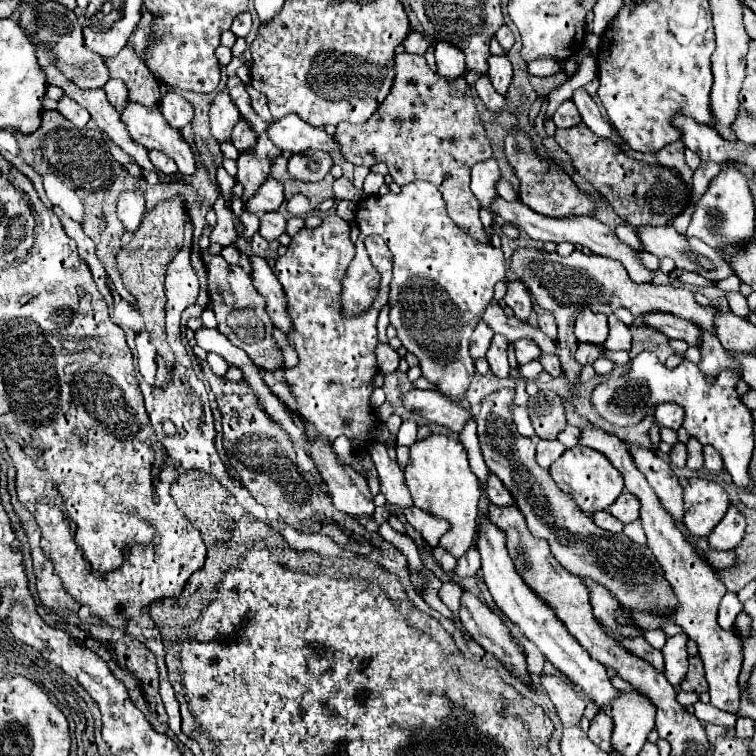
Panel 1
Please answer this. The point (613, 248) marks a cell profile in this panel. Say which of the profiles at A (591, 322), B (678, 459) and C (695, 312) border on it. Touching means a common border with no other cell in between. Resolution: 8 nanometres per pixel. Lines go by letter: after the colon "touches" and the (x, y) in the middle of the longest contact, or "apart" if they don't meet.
A: apart
B: apart
C: touches (623, 267)

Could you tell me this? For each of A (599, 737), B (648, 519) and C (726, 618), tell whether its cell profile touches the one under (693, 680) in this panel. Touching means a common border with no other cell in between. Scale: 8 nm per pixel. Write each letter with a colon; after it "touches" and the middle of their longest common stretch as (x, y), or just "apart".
A: apart
B: touches (704, 672)
C: apart

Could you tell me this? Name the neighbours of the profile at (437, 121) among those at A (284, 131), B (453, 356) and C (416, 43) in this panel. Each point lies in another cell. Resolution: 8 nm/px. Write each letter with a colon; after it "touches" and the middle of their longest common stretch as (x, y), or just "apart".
A: touches (336, 142)
B: touches (446, 210)
C: touches (414, 53)

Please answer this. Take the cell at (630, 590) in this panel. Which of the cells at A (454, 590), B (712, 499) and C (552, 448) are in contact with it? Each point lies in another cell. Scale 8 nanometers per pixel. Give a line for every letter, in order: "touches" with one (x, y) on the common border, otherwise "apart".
A: apart
B: apart
C: touches (535, 458)

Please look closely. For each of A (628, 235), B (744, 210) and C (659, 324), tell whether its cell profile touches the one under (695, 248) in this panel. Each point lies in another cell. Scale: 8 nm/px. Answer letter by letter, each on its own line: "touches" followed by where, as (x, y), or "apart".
A: touches (640, 239)
B: touches (709, 245)
C: apart

